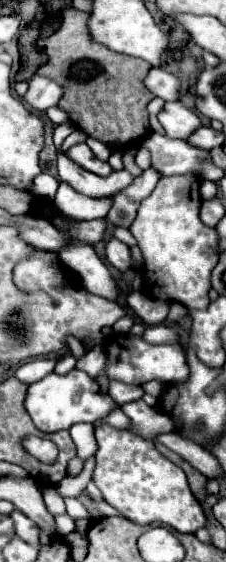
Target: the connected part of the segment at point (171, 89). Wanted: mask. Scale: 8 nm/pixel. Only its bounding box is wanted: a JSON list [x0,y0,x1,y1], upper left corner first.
[143,69,179,101]

